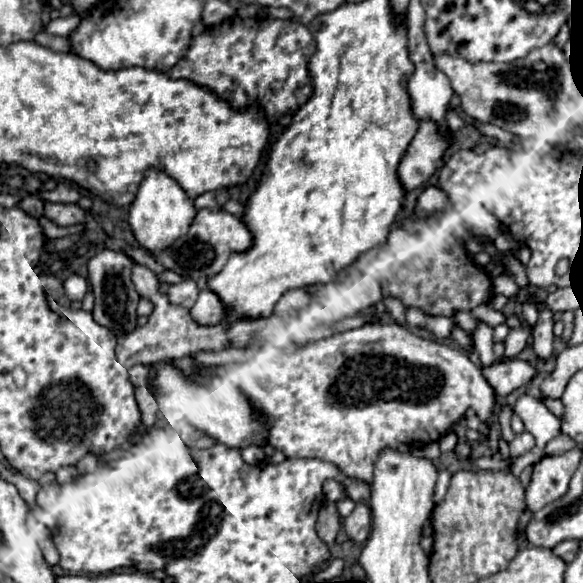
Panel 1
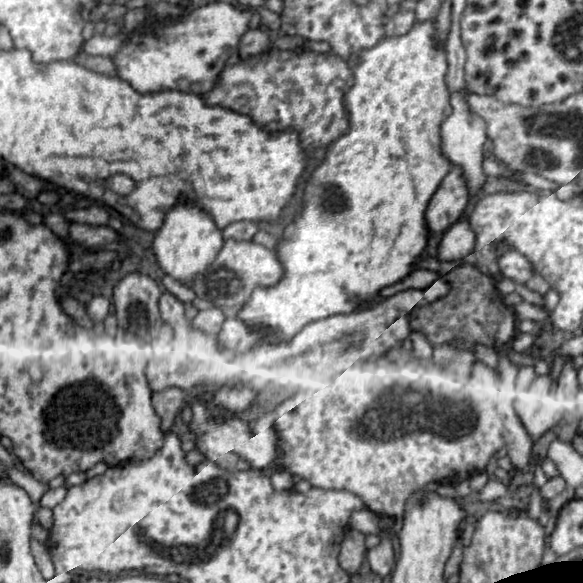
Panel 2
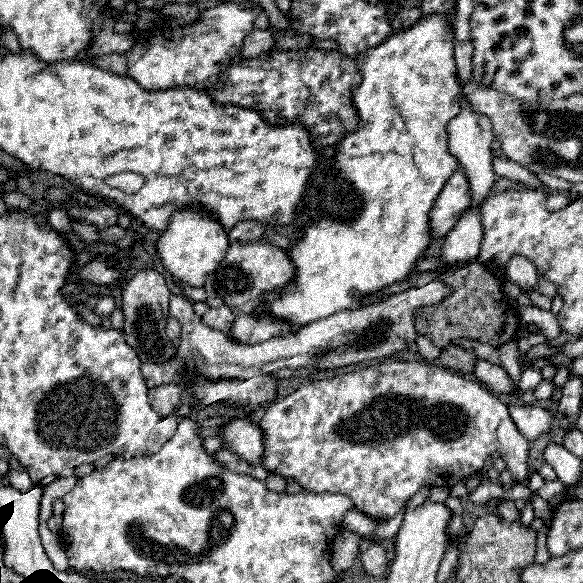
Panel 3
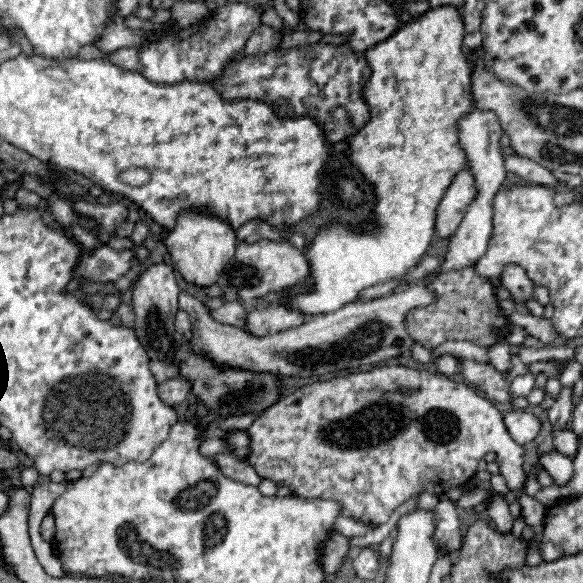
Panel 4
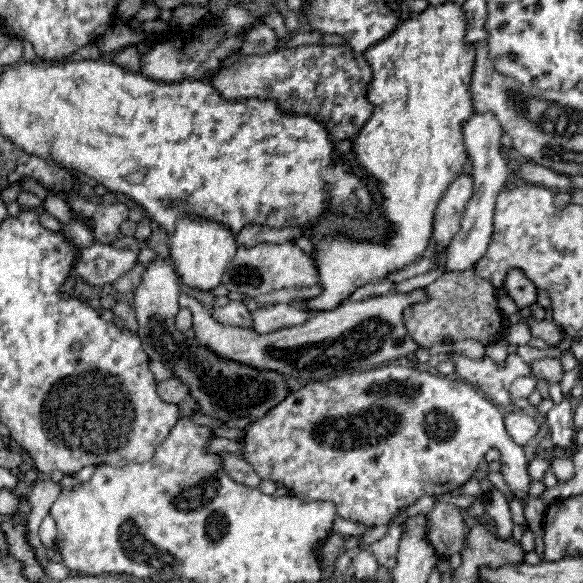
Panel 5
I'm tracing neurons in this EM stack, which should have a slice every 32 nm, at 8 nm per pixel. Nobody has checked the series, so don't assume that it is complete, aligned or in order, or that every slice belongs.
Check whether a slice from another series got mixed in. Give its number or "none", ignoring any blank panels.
none

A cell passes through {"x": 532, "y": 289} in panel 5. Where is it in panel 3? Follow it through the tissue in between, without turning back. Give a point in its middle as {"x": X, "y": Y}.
{"x": 522, "y": 272}

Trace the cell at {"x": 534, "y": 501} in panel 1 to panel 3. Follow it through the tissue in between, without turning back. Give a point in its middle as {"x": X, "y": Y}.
{"x": 574, "y": 526}

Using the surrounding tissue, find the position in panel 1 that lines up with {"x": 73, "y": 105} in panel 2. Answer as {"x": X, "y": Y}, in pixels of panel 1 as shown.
{"x": 38, "y": 86}

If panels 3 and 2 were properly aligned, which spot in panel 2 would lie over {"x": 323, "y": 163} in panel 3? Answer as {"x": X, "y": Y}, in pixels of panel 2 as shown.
{"x": 317, "y": 165}

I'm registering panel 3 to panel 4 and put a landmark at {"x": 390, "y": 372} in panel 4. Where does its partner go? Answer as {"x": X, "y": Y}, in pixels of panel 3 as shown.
{"x": 398, "y": 368}

